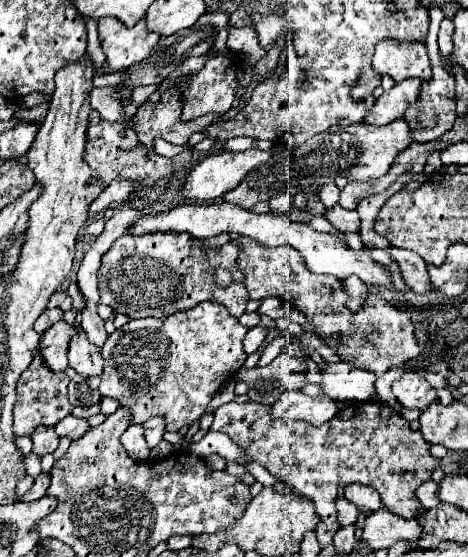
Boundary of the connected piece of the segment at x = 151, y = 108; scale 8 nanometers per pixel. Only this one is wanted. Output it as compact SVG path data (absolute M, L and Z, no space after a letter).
M184 79L170 85L170 89L160 97L160 101L156 103L146 101L138 107L136 113L138 121L134 123L134 131L138 139L148 147L152 147L154 137L162 137L174 145L186 145L192 133L202 131L210 123L216 123L220 119L218 115L206 115L194 121L180 121L182 81Z

